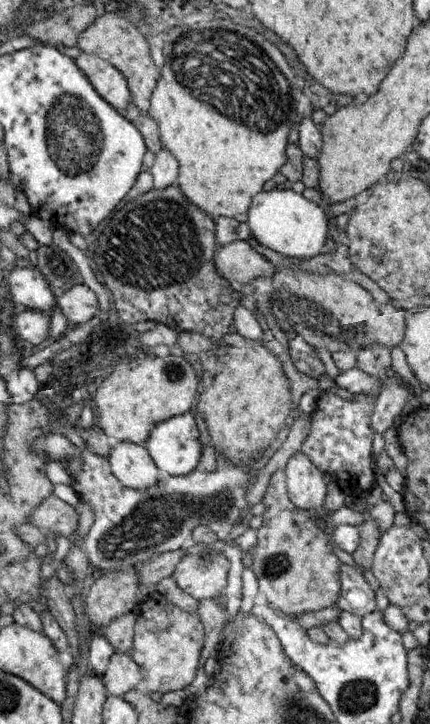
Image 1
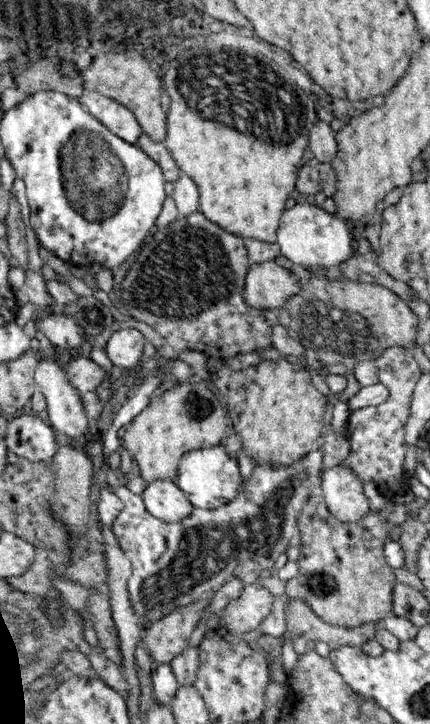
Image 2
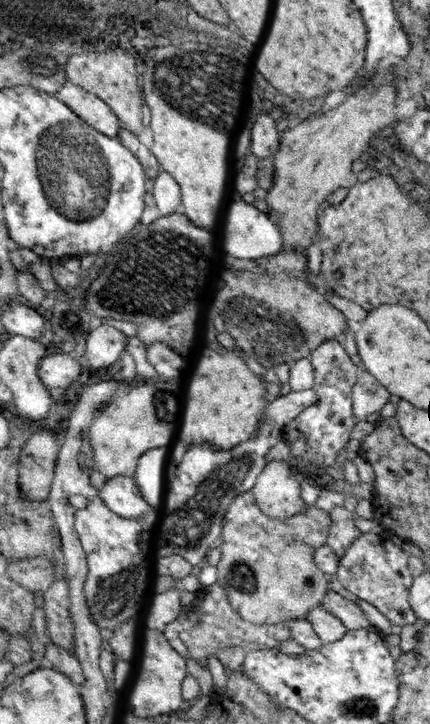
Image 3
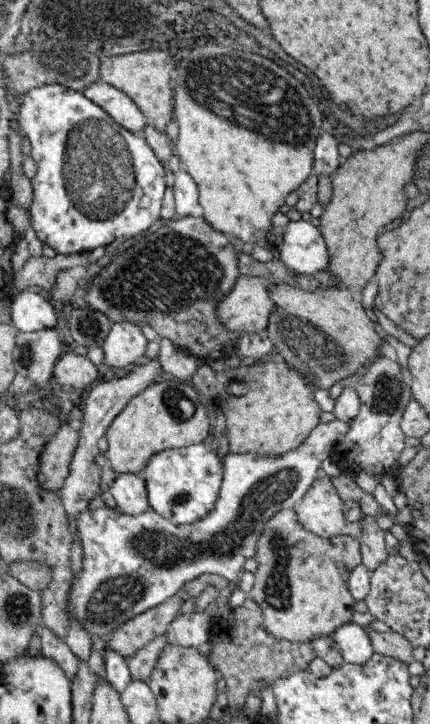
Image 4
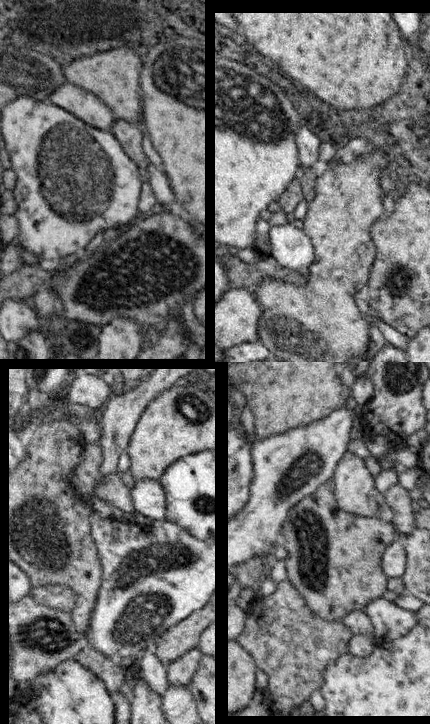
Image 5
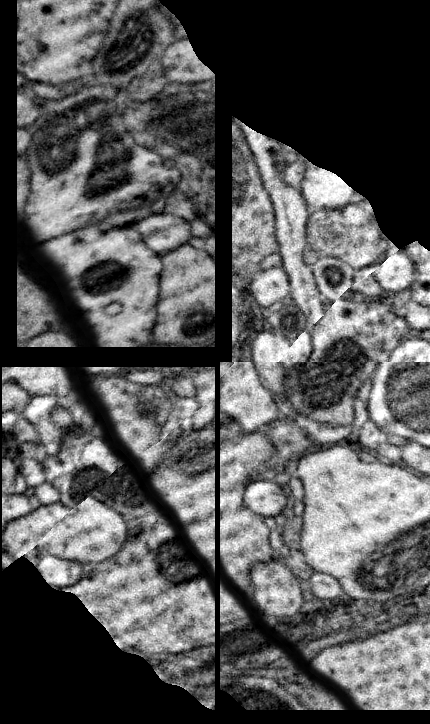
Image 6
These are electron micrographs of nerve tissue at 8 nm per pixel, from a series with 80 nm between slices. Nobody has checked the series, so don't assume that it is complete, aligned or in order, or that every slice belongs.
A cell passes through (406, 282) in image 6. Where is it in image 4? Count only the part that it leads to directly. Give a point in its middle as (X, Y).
(30, 312)

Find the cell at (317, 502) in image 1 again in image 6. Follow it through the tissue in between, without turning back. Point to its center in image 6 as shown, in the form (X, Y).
(42, 376)

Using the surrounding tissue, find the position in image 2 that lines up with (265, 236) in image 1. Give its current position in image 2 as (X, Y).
(296, 254)

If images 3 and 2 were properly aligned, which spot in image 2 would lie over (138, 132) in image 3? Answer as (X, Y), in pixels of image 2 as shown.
(157, 131)

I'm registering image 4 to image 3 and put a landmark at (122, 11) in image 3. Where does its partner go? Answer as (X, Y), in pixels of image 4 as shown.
(159, 15)

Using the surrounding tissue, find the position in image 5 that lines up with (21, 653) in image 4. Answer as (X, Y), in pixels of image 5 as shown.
(57, 674)

